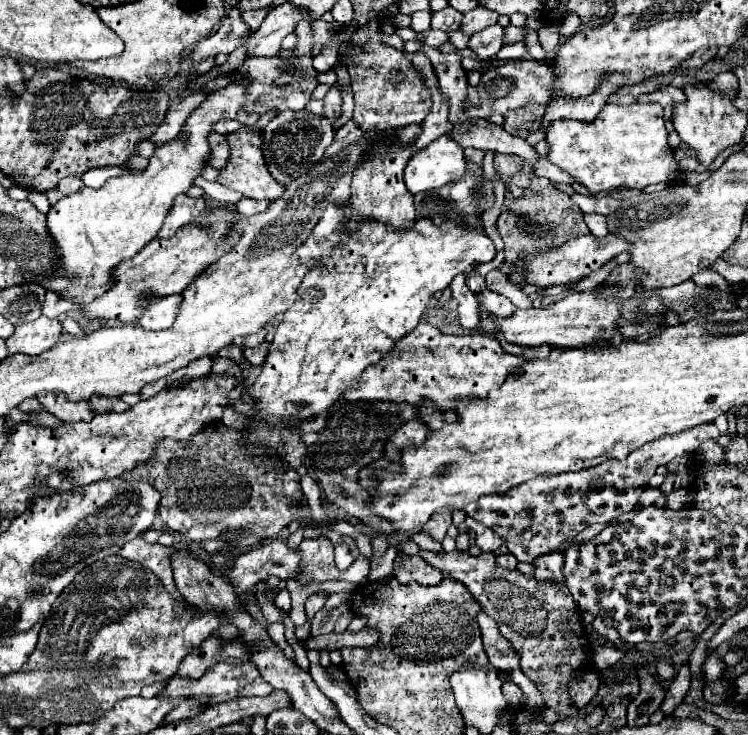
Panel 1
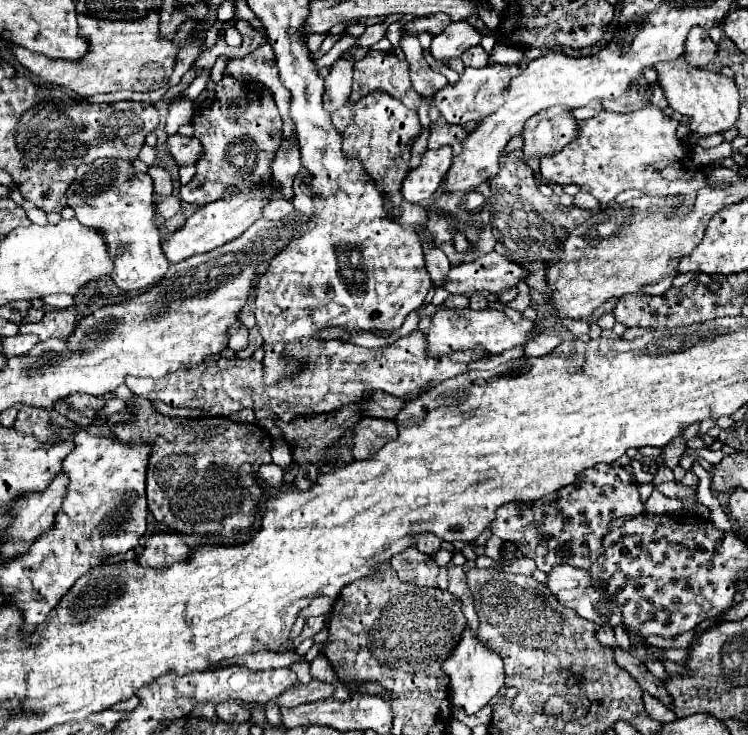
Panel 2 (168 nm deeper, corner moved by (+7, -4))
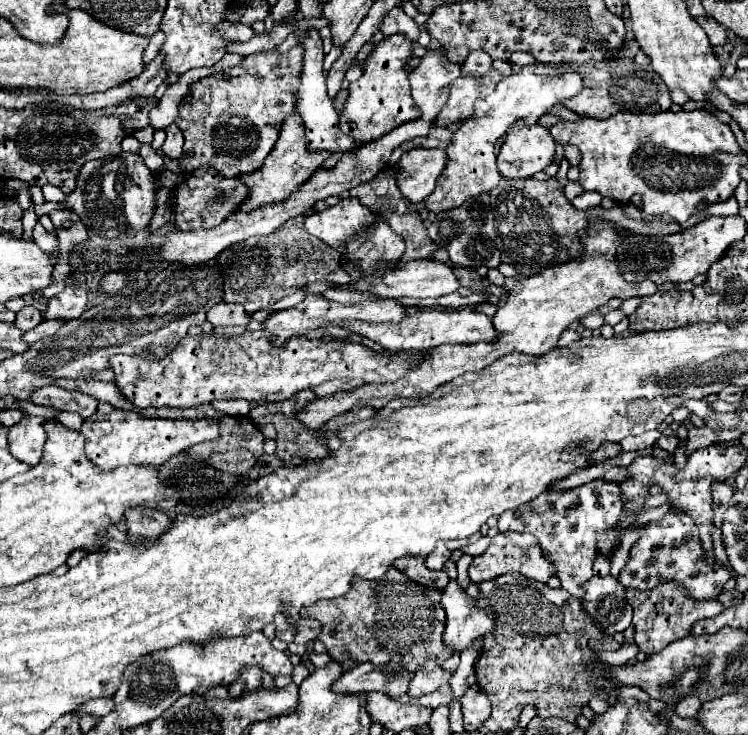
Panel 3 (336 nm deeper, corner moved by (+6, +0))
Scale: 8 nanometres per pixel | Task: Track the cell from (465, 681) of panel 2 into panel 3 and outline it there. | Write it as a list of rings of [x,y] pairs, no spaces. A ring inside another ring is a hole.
[[[449,581],[443,589],[441,605],[447,613],[443,643],[455,653],[473,647],[495,629],[495,621],[475,607],[475,601],[457,585],[457,581]]]

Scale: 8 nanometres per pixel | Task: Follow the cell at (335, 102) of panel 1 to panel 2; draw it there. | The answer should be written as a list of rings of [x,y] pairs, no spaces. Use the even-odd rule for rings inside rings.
[[[340,57],[332,65],[330,75],[326,77],[326,93],[324,93],[324,107],[328,113],[340,109],[348,101],[352,87],[352,67],[354,61],[346,57]]]

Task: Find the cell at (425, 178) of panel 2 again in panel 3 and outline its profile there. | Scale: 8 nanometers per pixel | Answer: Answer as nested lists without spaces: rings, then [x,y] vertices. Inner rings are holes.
[[[413,149],[413,151],[405,153],[401,157],[401,161],[399,161],[399,167],[401,167],[401,173],[397,175],[397,187],[399,187],[399,191],[411,203],[425,201],[431,195],[431,191],[435,189],[435,181],[437,181],[439,173],[443,171],[445,165],[447,165],[445,149]]]

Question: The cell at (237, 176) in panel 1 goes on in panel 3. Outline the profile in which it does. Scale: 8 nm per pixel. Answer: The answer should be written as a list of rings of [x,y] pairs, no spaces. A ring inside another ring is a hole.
[[[293,47],[287,53],[265,51],[247,55],[237,67],[193,83],[175,119],[185,135],[179,167],[183,171],[215,167],[219,175],[227,177],[241,177],[259,169],[279,137],[283,119],[295,111],[293,93],[299,87],[301,55],[301,47]]]

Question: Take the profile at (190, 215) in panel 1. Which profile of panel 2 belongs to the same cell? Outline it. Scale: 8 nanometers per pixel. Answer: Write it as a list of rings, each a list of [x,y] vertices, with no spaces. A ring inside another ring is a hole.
[[[150,165],[148,167],[148,175],[152,177],[154,181],[154,191],[160,193],[160,195],[170,195],[172,193],[172,179],[170,179],[170,173],[160,167],[160,165]]]

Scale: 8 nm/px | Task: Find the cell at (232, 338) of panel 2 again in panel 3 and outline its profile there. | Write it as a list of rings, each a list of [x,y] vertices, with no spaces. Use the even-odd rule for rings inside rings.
[[[217,303],[207,313],[207,321],[213,327],[227,327],[227,325],[249,325],[249,315],[243,311],[243,305],[235,303]]]

